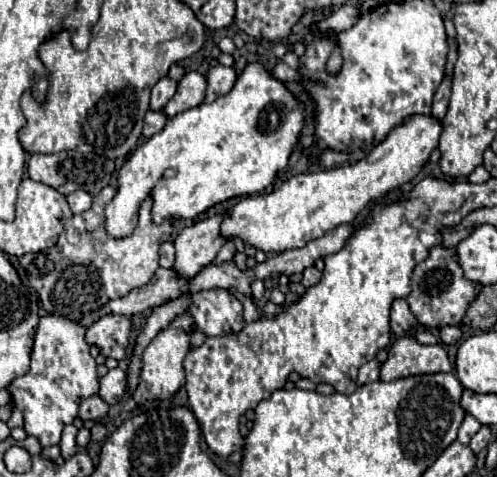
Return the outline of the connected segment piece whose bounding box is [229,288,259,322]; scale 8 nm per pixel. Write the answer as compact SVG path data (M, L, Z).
M234 288L229 289L229 291L241 301L244 308L244 320L246 322L253 322L258 320L259 312L257 307L254 305L252 298L246 297Z

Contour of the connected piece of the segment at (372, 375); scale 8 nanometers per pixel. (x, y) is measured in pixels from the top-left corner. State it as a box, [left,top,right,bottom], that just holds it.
[357,360,381,386]

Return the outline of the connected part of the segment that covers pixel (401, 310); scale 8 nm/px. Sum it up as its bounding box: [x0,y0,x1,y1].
[391,300,417,336]

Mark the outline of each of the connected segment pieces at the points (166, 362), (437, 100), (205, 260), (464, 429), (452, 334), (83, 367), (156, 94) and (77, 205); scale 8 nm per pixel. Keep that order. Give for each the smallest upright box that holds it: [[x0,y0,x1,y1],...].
[[133,314,193,404],[433,78,451,120],[173,216,225,278],[457,414,481,444],[439,326,463,344],[7,316,99,446],[151,76,177,110],[67,190,91,214]]

